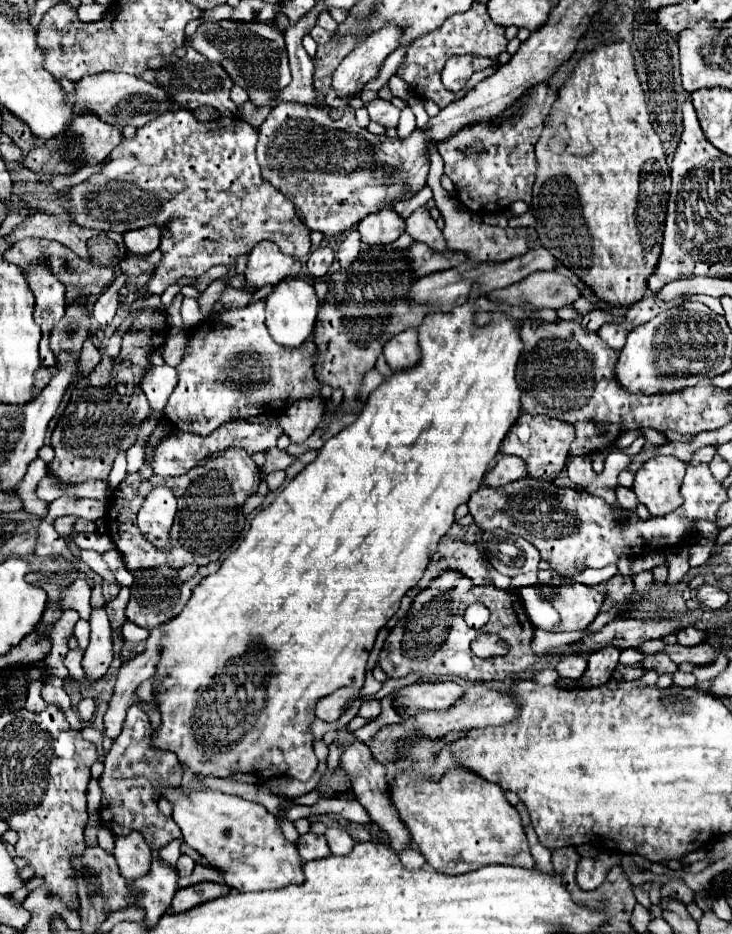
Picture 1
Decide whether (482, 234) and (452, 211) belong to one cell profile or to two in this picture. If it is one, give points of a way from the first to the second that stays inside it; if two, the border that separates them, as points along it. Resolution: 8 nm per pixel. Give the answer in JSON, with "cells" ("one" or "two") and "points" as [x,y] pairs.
{"cells":"one","points":[[468,225]]}

